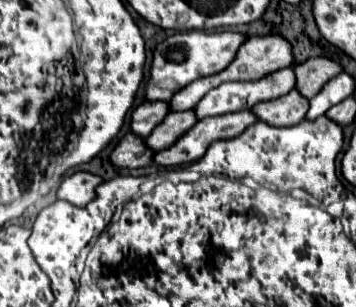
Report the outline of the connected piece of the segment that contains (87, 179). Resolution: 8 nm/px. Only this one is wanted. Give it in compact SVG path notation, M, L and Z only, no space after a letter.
M78 171L70 177L66 177L58 189L58 199L64 199L76 207L86 207L94 197L96 197L96 187L104 179L88 173L88 171Z

